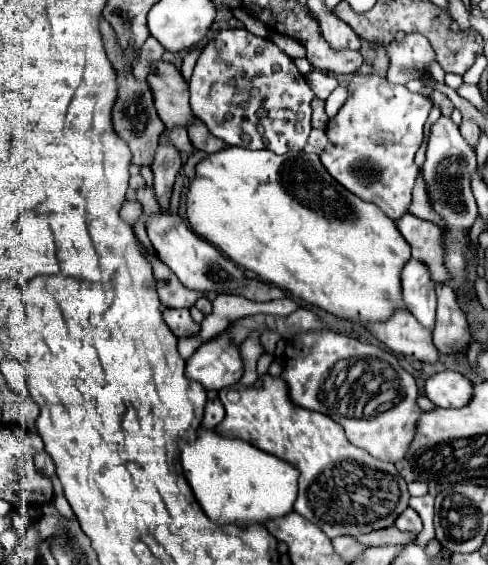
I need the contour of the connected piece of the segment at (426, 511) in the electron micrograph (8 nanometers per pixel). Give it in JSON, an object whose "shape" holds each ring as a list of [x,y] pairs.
{"shape":[[[423,495],[423,497],[411,497],[409,501],[409,507],[413,507],[419,517],[423,519],[423,531],[417,535],[419,543],[427,545],[427,541],[435,535],[433,533],[433,497],[431,495]]]}

